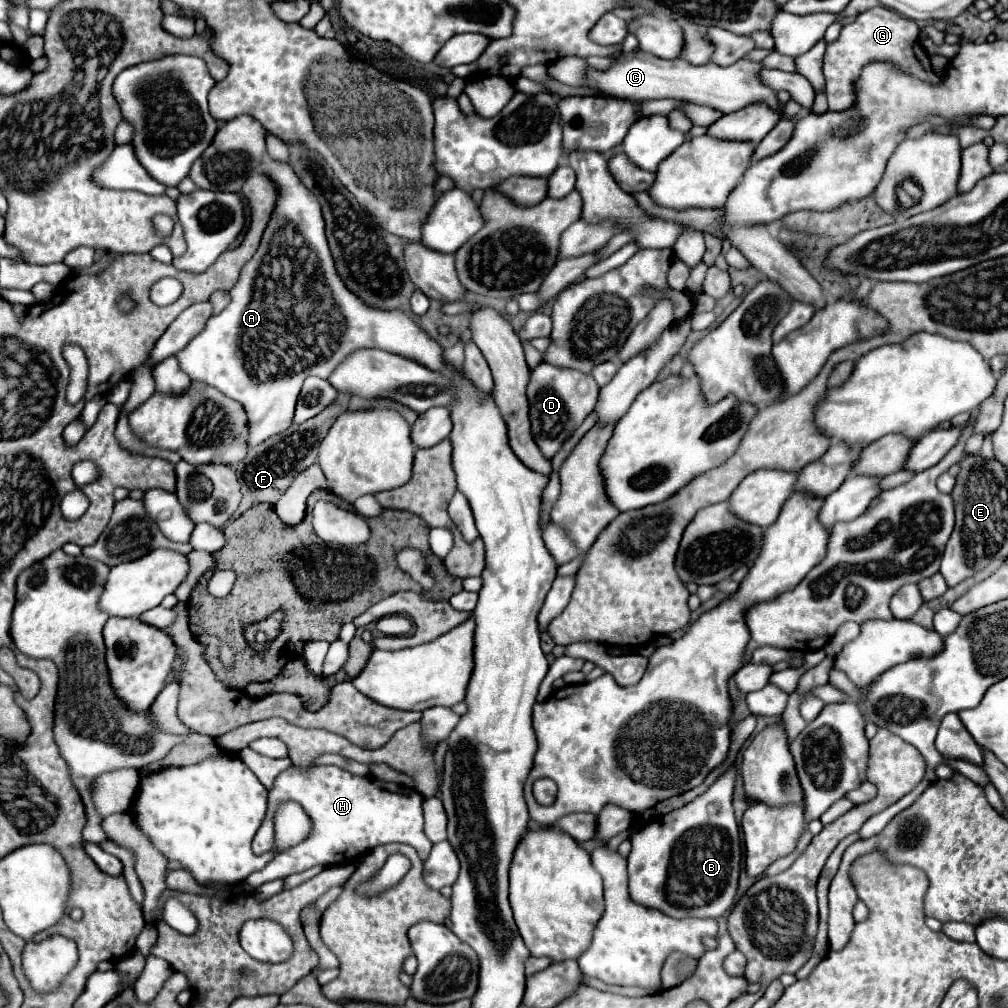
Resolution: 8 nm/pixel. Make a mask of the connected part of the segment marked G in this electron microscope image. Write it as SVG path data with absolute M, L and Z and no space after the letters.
M877 6L871 8L855 18L855 22L843 26L839 38L827 46L823 58L823 74L827 80L827 100L833 112L843 112L853 108L857 100L857 80L865 66L873 62L889 62L897 66L901 72L923 80L927 84L941 84L941 78L933 74L929 54L925 52L921 40L919 40L919 26L913 20L907 20L905 16L899 16L897 12L891 12L889 8Z

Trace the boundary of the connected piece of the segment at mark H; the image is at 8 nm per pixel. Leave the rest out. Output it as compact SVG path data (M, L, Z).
M291 766L275 778L273 788L269 790L267 814L253 838L255 854L269 852L269 842L273 842L271 818L275 806L281 800L299 802L313 820L313 832L303 844L277 854L263 870L253 872L245 880L253 888L259 888L261 884L277 878L299 874L313 866L355 864L361 858L361 854L367 854L373 848L389 842L403 842L413 846L419 852L421 860L427 860L431 852L431 842L423 832L423 808L421 808L423 796L413 788L379 782L371 776L355 776L337 766L309 766L309 768Z

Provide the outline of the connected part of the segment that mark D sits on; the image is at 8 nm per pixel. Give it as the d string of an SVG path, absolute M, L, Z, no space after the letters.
M541 362L541 366L531 370L531 382L527 386L531 432L547 460L551 460L559 452L559 446L563 446L563 442L583 424L595 406L597 394L599 386L595 384L593 376L583 376L583 372L575 372L571 368L555 368L547 362Z

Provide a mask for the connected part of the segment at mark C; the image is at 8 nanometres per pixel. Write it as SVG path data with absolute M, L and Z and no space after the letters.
M637 52L637 54L621 54L619 60L605 72L599 72L595 68L589 68L589 84L591 88L597 88L605 94L617 96L617 98L631 98L631 100L649 100L649 98L675 98L685 100L691 104L701 104L715 108L723 114L737 112L749 104L767 104L769 108L783 114L783 104L779 102L773 88L761 82L759 62L749 60L737 60L731 66L717 66L717 64L703 64L695 66L687 60L663 60L649 52Z

